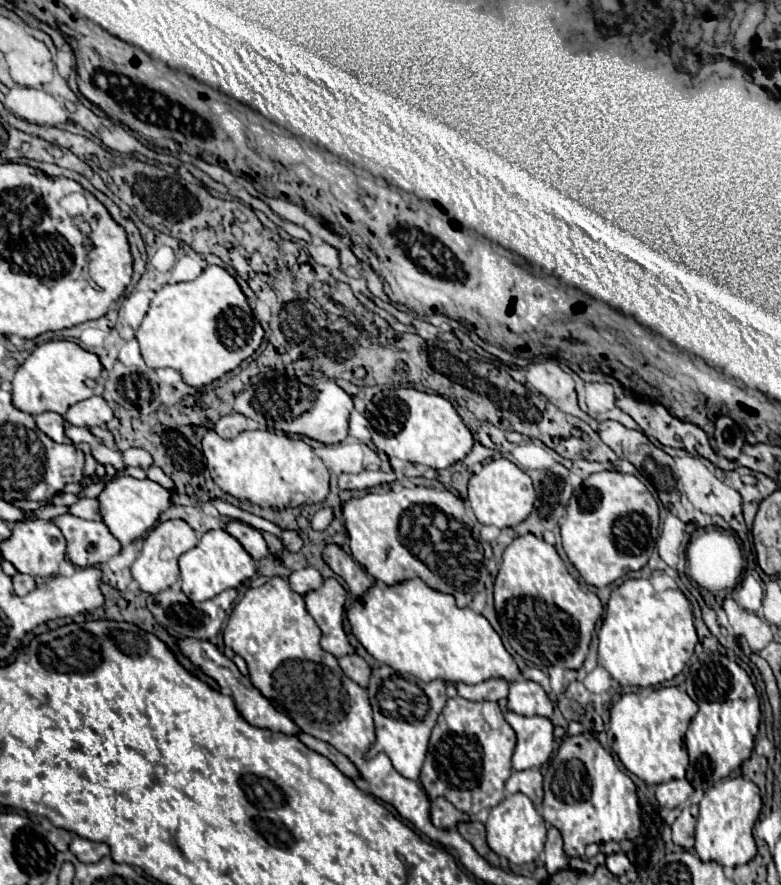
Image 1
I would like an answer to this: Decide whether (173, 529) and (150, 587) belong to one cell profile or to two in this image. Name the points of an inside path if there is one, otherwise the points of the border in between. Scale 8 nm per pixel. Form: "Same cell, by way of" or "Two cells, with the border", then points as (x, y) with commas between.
Same cell, by way of (156, 534), (152, 579)

